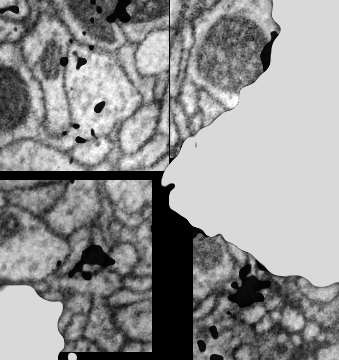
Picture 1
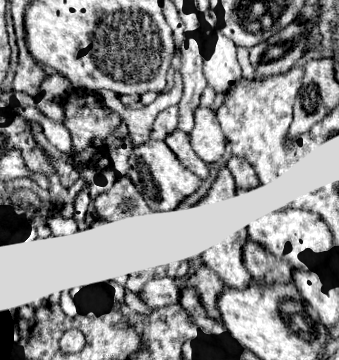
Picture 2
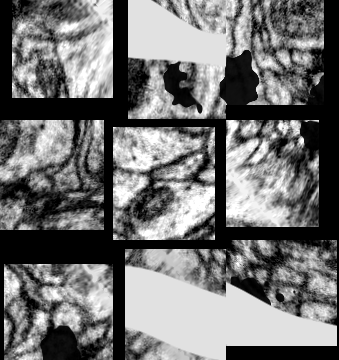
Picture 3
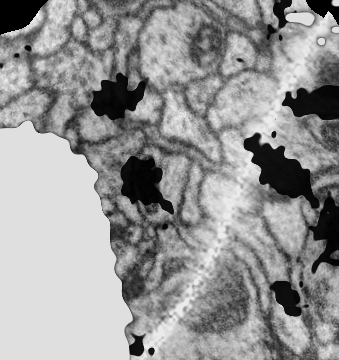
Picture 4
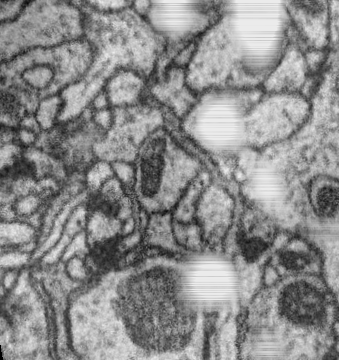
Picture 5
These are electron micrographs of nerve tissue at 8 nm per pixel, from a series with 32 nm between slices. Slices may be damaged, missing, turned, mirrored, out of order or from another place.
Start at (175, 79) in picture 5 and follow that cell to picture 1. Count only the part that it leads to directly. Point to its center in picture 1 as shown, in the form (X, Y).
(80, 240)

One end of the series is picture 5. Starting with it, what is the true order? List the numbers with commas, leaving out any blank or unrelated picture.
5, 4, 2, 3, 1

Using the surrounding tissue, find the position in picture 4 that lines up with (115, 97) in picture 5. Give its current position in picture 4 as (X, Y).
(83, 136)

